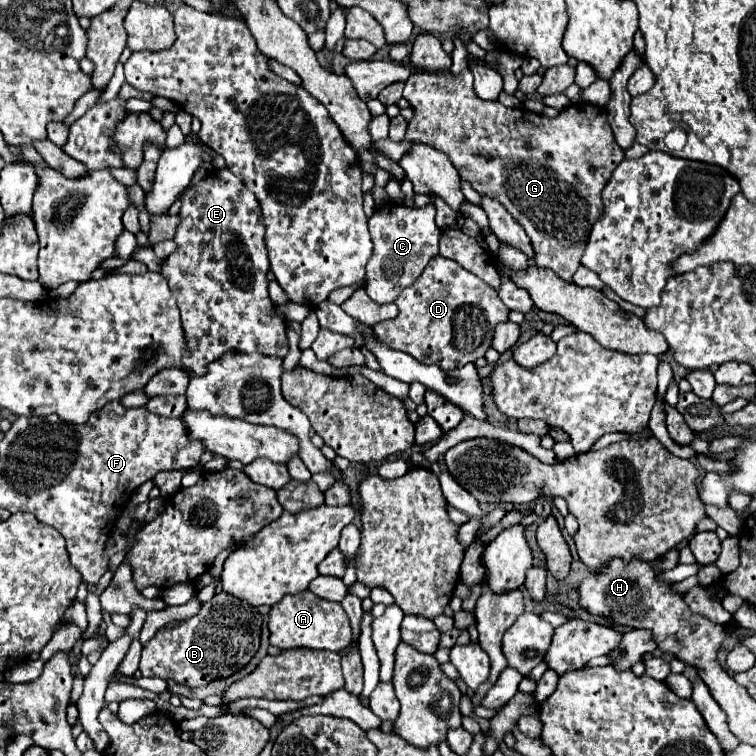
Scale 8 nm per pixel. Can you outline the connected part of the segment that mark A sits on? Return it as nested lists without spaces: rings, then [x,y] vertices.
[[[310,590],[282,598],[282,602],[274,604],[270,610],[268,628],[270,628],[270,644],[280,650],[310,648],[310,650],[340,652],[352,642],[348,616],[344,614],[340,602],[328,602],[324,598],[316,598],[316,594],[312,594]]]

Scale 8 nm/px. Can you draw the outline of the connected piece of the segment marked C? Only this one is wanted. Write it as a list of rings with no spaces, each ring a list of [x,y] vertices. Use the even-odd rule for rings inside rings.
[[[390,202],[372,214],[368,228],[374,242],[374,254],[366,264],[366,294],[374,302],[394,302],[404,288],[416,282],[426,264],[438,256],[436,246],[442,232],[438,230],[434,216],[436,210],[432,204],[424,208],[406,208],[396,202]]]

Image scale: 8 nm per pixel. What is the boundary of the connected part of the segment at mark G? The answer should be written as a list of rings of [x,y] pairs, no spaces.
[[[470,68],[462,70],[460,74],[452,74],[452,72],[416,72],[412,74],[412,78],[408,78],[408,82],[404,84],[404,94],[402,98],[406,98],[414,110],[414,116],[408,120],[408,128],[406,128],[406,136],[402,142],[392,142],[390,138],[386,140],[378,140],[374,142],[376,150],[378,152],[384,152],[386,158],[392,158],[394,162],[398,162],[404,154],[408,154],[410,146],[412,144],[426,144],[426,146],[432,146],[440,152],[444,152],[456,166],[456,170],[460,172],[460,176],[480,194],[480,196],[488,196],[488,198],[494,198],[498,200],[512,216],[514,220],[526,230],[528,238],[532,240],[532,246],[534,246],[534,252],[536,252],[536,266],[546,266],[550,270],[554,270],[562,280],[566,282],[572,282],[572,274],[578,270],[580,266],[580,254],[584,252],[584,242],[588,240],[588,234],[590,234],[590,228],[594,226],[596,218],[600,218],[600,190],[604,188],[604,182],[608,182],[608,178],[612,176],[612,170],[624,160],[624,150],[616,144],[614,140],[614,134],[612,134],[612,128],[608,124],[608,112],[604,108],[598,108],[598,106],[592,106],[592,104],[572,104],[568,106],[566,110],[562,110],[556,118],[544,118],[544,116],[536,116],[528,110],[512,110],[512,108],[506,108],[502,106],[500,102],[484,102],[480,98],[476,98],[474,90],[472,90],[472,72]]]

